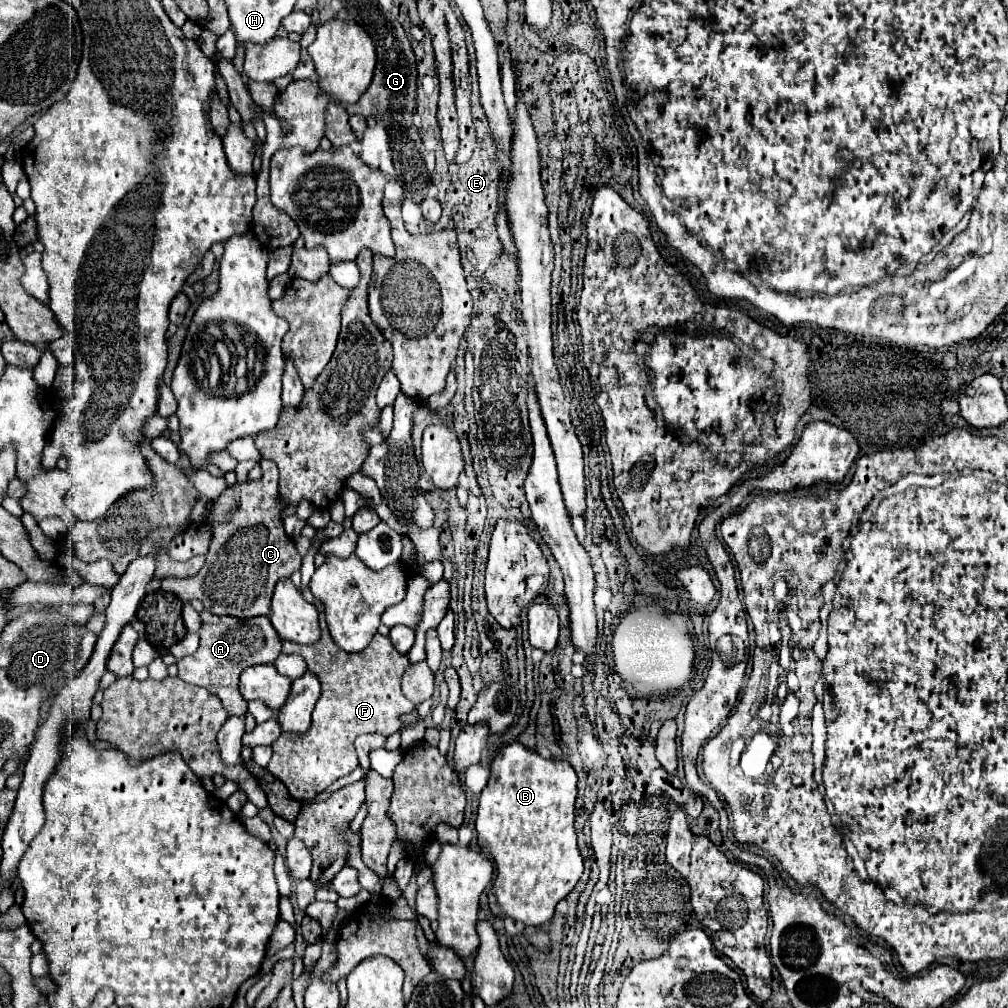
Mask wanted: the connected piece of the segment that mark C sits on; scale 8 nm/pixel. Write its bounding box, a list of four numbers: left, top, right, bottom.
[162,459,302,617]

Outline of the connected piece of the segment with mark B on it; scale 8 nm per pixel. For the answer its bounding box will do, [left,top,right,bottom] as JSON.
[476,743,584,925]

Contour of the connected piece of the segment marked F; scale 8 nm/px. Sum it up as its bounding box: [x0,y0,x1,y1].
[266,587,412,801]

